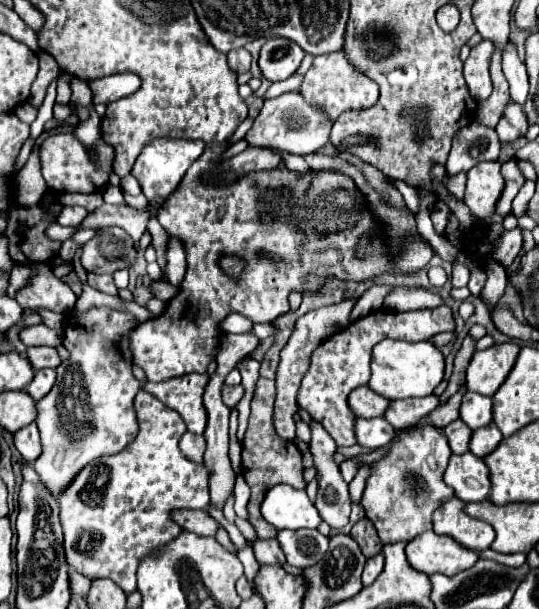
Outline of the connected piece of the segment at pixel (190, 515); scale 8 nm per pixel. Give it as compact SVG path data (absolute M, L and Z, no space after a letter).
M177 510L177 514L173 516L183 524L187 532L199 536L215 536L219 530L219 524L205 510Z

